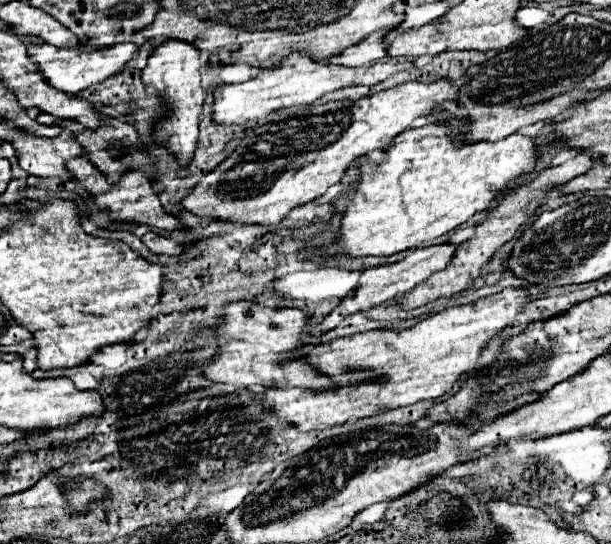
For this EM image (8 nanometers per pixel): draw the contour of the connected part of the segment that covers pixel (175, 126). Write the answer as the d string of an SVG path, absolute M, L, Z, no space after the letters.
M165 40L155 46L147 58L147 66L141 70L141 80L147 86L157 88L163 100L169 104L169 118L163 120L155 130L155 140L169 148L169 152L177 154L181 164L187 164L193 156L197 144L197 124L201 116L203 104L203 84L201 84L201 62L199 50L183 40Z

